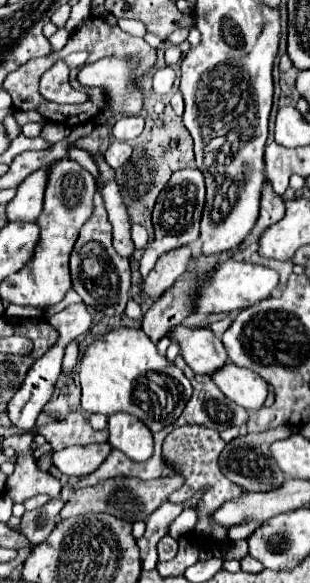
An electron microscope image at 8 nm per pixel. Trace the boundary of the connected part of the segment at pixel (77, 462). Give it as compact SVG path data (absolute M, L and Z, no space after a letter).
M93 443L93 445L83 445L83 447L65 447L61 451L55 451L51 455L53 465L63 473L63 475L89 475L93 473L101 461L105 459L105 455L109 455L111 445L109 443Z

